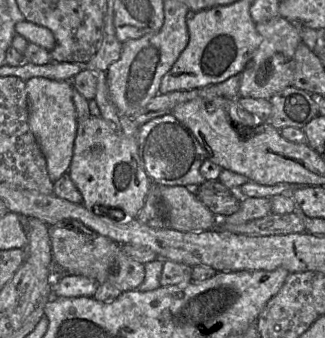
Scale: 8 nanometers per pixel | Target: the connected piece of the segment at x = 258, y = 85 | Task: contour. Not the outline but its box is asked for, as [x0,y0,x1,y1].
[239,16,301,100]

